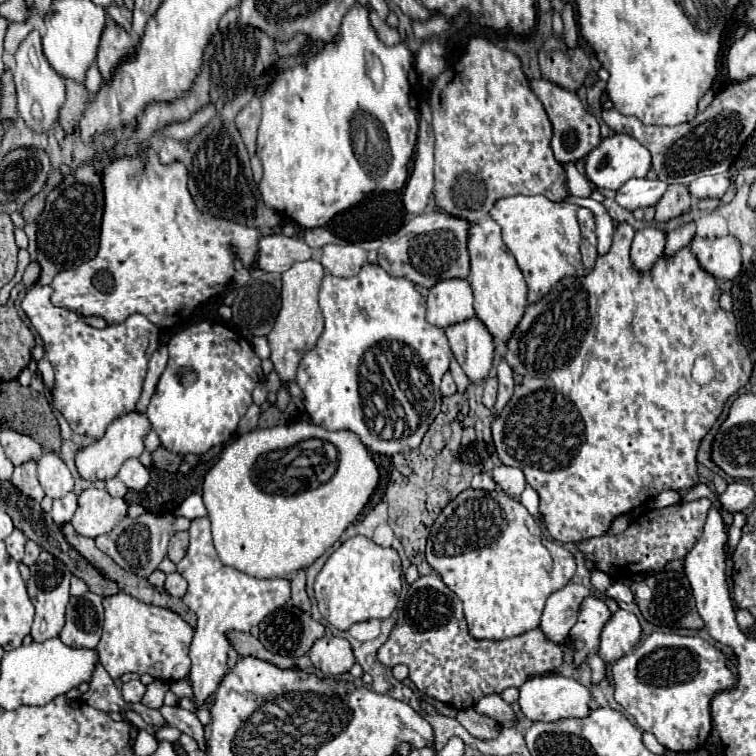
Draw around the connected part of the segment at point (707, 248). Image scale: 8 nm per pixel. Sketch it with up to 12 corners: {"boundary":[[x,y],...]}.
{"boundary":[[695,238],[689,248],[717,280],[741,272],[739,240]]}

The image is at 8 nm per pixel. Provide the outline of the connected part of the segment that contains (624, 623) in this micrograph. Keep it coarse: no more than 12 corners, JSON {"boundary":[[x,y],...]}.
{"boundary":[[619,610],[601,632],[605,664],[629,654],[641,640],[635,614]]}

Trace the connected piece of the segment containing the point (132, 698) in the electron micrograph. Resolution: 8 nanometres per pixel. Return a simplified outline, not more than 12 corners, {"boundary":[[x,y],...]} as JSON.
{"boundary":[[139,680],[123,684],[125,702],[141,702],[145,686]]}

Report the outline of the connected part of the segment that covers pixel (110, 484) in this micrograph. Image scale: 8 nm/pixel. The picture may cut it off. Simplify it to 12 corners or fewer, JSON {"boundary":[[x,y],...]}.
{"boundary":[[119,478],[107,480],[111,496],[125,496],[127,486]]}

